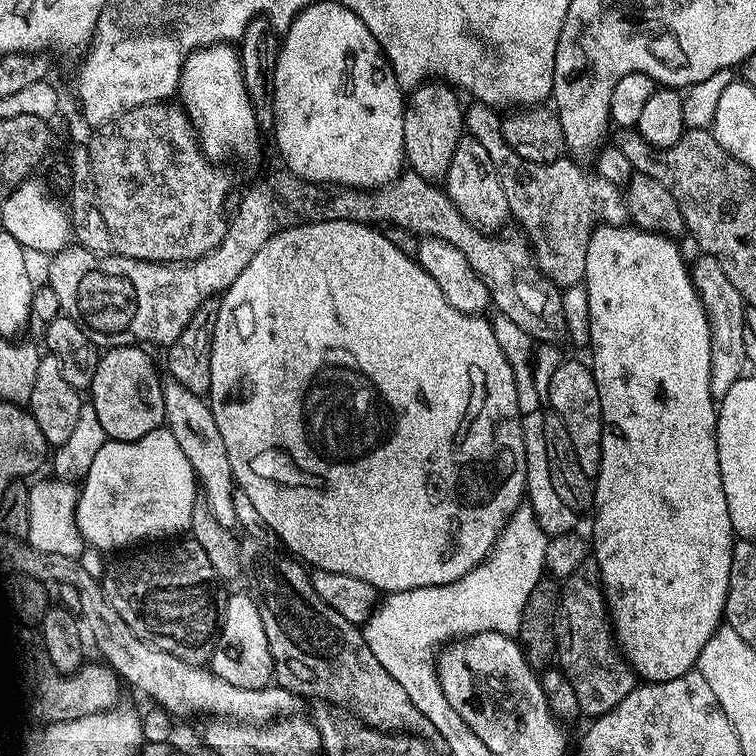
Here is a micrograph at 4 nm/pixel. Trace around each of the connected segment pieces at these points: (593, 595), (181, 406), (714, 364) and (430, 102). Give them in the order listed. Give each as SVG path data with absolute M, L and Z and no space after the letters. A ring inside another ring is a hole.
M594 558L584 559L582 564L578 566L578 570L574 570L574 574L570 574L570 578L566 578L562 582L562 587L559 589L559 602L560 605L557 610L557 648L555 659L558 661L560 671L566 674L566 678L574 686L574 694L578 694L578 706L580 707L581 713L583 713L585 717L588 715L588 718L600 717L607 712L614 710L614 708L618 706L624 698L626 698L626 694L630 694L636 689L636 685L638 683L638 677L635 672L632 672L631 674L610 674L610 672L606 672L602 666L598 666L598 664L604 664L604 660L606 660L606 636L614 636L610 625L608 608L604 603L604 585L600 582L600 563Z
M174 382L164 389L164 411L168 430L182 446L182 452L190 460L197 479L201 482L203 495L205 492L210 506L211 517L221 522L224 528L235 529L237 512L233 504L235 493L232 466L226 452L226 442L218 431L218 424L214 421L211 407L201 397ZM188 436L200 436L200 444L196 444L196 440L188 440Z
M697 255L696 261L691 261L690 277L692 286L699 296L708 315L710 326L710 342L712 357L710 358L710 390L713 397L719 398L734 386L745 375L746 361L744 359L744 309L746 307L740 291L726 278L722 266L712 256Z
M437 83L415 89L407 99L403 120L403 142L407 165L424 180L440 182L448 175L460 139L464 135L463 109L453 92Z

